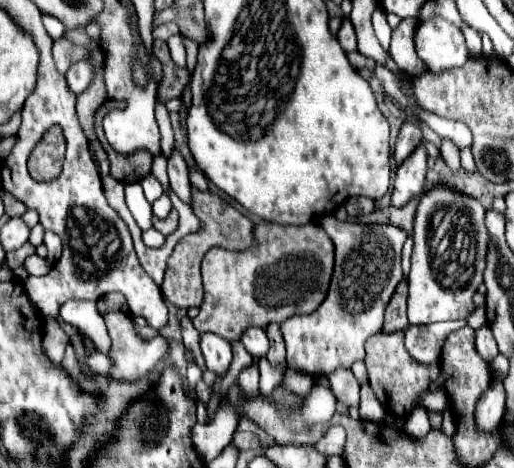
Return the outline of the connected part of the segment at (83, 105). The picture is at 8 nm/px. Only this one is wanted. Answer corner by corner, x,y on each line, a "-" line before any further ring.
99,69
97,77
93,79
93,83
79,96
77,96
77,115
79,122
90,141
96,139
94,128
94,115
97,109
107,100
105,93
105,85
103,85
103,69

